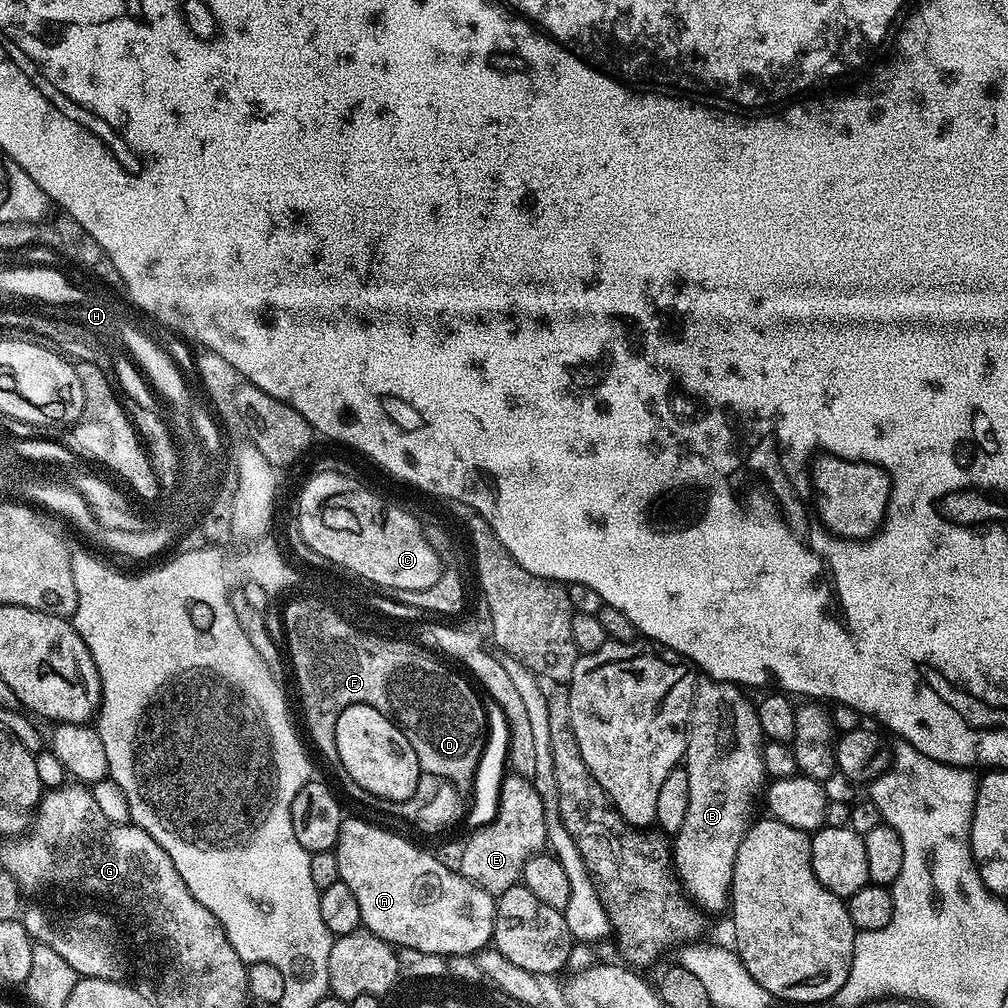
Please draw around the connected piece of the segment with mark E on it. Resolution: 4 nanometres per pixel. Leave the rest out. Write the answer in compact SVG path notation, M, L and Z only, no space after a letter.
M515 774L505 775L500 784L500 801L496 816L490 823L475 829L471 835L472 837L464 840L465 849L460 870L466 879L493 894L505 892L510 890L510 886L521 883L526 862L537 855L546 844L546 818L542 818L542 798L538 790L534 790L531 779Z

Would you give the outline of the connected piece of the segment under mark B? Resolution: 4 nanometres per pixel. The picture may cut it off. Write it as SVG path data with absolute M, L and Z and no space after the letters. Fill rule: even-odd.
M697 679L692 713L688 719L688 745L682 766L690 778L690 806L686 810L686 822L682 822L682 830L674 834L676 845L670 848L670 864L687 899L705 913L720 912L723 908L725 911L729 907L734 858L742 838L754 823L752 807L756 804L756 791L760 783L762 788L766 780L756 704L748 701L740 692L743 691L737 685L728 684L725 680Z

